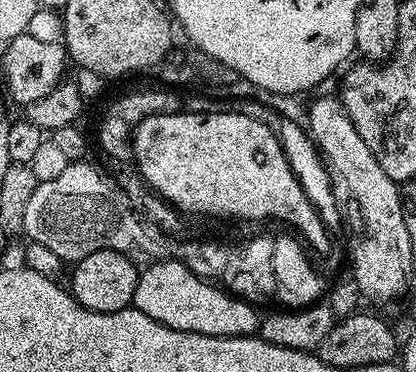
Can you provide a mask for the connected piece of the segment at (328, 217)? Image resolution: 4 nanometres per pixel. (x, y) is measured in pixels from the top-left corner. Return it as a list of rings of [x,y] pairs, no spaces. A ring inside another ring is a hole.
[[[157,87],[151,88],[150,91],[129,91],[126,95],[121,95],[118,99],[110,101],[109,108],[106,109],[105,116],[102,117],[101,124],[97,127],[97,143],[101,146],[103,154],[110,155],[111,158],[118,159],[121,163],[130,162],[133,159],[133,140],[131,138],[133,128],[139,126],[144,119],[152,115],[174,115],[180,111],[203,113],[204,115],[234,111],[243,117],[255,117],[255,121],[263,121],[263,125],[267,125],[277,134],[277,138],[281,141],[281,147],[285,150],[285,160],[289,162],[291,169],[297,174],[301,187],[313,203],[314,209],[319,213],[321,223],[327,229],[334,229],[333,227],[340,225],[341,207],[337,204],[337,195],[333,192],[332,185],[329,184],[330,172],[312,138],[307,134],[306,128],[295,125],[295,121],[287,121],[282,115],[275,113],[270,107],[259,105],[254,99],[218,99],[200,93],[182,94],[177,89]]]

